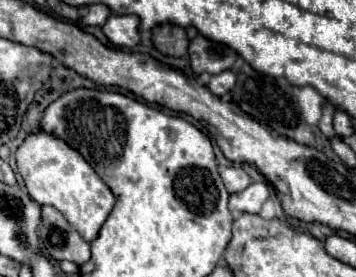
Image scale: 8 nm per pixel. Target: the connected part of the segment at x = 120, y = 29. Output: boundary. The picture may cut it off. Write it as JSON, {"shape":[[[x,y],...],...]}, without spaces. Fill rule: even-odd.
{"shape":[[[110,16],[102,26],[102,32],[114,46],[132,48],[140,42],[138,16]]]}

